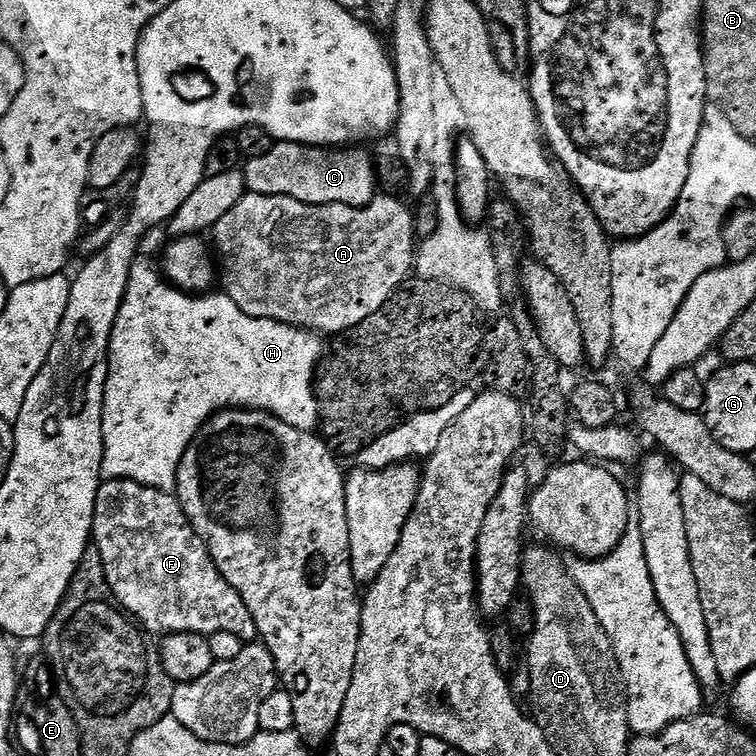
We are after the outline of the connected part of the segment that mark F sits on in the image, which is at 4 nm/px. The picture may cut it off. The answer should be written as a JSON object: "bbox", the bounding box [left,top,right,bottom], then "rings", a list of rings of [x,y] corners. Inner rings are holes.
{"bbox":[92,479,257,642],"rings":[[[105,479],[98,490],[98,498],[94,506],[94,522],[92,523],[92,540],[94,547],[102,554],[102,566],[104,567],[104,579],[107,580],[110,590],[116,596],[116,602],[123,608],[127,615],[135,618],[149,633],[171,634],[173,632],[197,632],[199,636],[215,637],[215,632],[229,632],[237,636],[240,642],[252,642],[257,639],[256,624],[252,621],[250,610],[246,602],[238,594],[238,590],[232,585],[231,579],[223,576],[221,565],[213,558],[205,537],[188,520],[188,514],[181,506],[179,499],[172,492],[164,492],[161,488],[151,488],[145,484],[139,484],[133,480],[109,480]]]}

